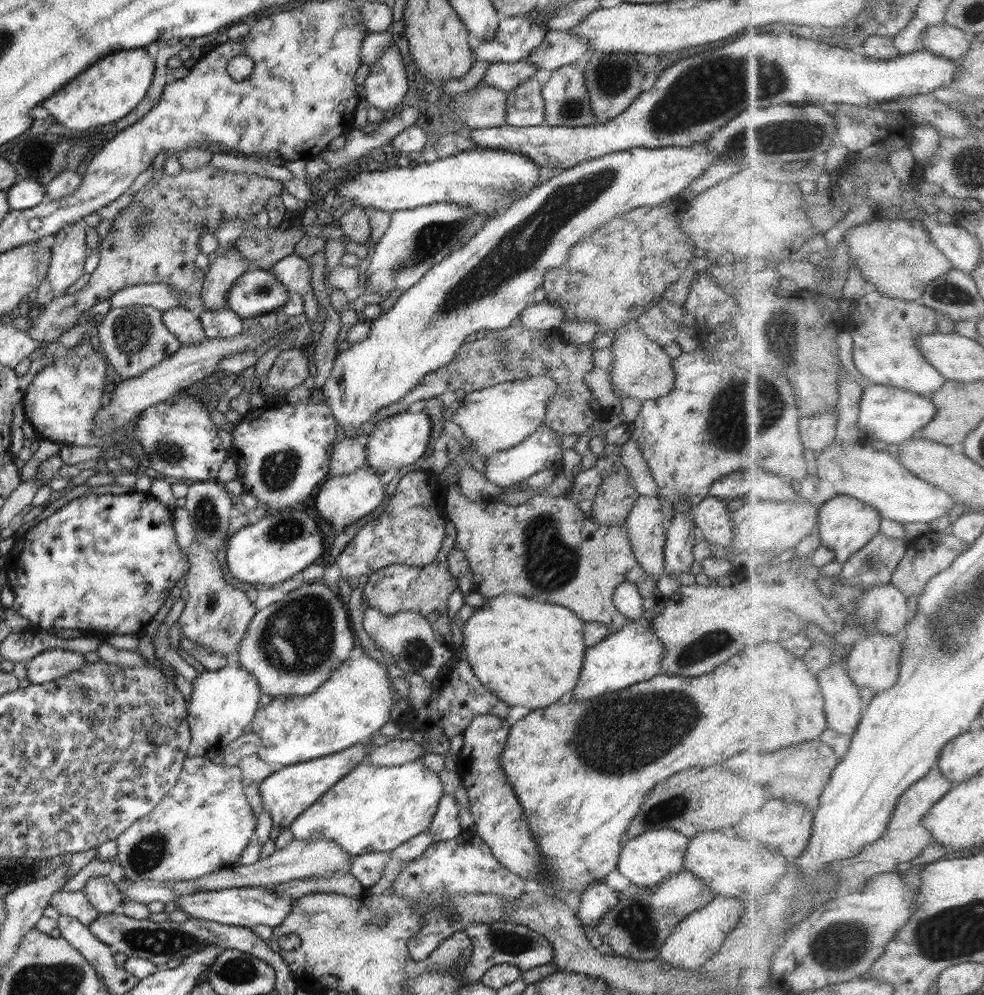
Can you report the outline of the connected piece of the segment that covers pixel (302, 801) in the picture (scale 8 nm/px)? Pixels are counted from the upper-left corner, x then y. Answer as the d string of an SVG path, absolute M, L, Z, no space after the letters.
M369 742L356 744L322 758L282 767L265 778L257 789L262 799L263 810L270 813L273 824L278 825L281 829L289 827L309 806L312 806L325 792L328 792L329 788L344 778L345 774L363 763L370 750L366 747L368 744Z

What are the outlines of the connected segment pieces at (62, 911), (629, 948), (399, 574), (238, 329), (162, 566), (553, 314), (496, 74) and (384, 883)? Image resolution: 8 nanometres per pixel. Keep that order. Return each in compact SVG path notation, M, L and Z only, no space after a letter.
M58 891L51 896L50 905L58 910L60 915L66 915L88 926L92 924L101 913L90 904L83 891Z
M692 872L670 875L654 886L631 884L619 892L617 905L599 918L595 929L602 936L603 943L612 948L616 955L635 961L654 960L659 956L658 948L678 923L689 914L704 908L713 898L712 890Z
M447 518L445 537L436 560L423 567L390 565L375 570L368 576L362 588L362 597L367 607L378 608L384 616L402 612L414 612L424 616L435 628L435 640L453 649L451 622L448 616L448 600L452 592L458 590L458 579L450 573L448 553L455 547L457 532L454 524Z
M231 308L206 309L199 314L204 334L212 339L227 339L242 332L244 324Z
M149 491L119 495L82 495L15 539L4 556L7 586L15 595L12 611L44 631L94 630L140 635L158 613L171 589L188 573L188 557L178 543L173 511Z
M540 302L528 305L519 315L524 327L533 331L550 331L565 321L563 310L552 303Z
M525 59L513 63L491 63L485 72L483 82L508 92L530 78L536 71L537 68Z
M426 831L396 847L391 851L386 867L384 867L382 878L374 884L371 892L382 894L388 888L391 888L393 880L400 872L400 869L404 867L404 864L410 862L410 860L420 858L426 852L426 849L430 848L434 843L435 836L430 831Z

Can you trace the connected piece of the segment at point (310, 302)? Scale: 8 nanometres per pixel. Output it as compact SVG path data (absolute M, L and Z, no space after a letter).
M295 253L282 258L271 269L276 280L283 284L288 291L296 292L305 300L304 314L308 318L316 319L318 314L318 302L310 286L310 263Z

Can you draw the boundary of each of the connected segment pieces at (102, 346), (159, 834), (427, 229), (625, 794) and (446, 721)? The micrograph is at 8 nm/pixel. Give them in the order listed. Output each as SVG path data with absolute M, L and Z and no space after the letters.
M130 305L111 308L102 323L96 325L93 337L97 348L105 355L108 366L119 374L119 380L134 378L171 357L183 344L172 334L161 316L163 311L152 306Z
M187 756L178 782L165 794L160 804L148 816L142 817L115 838L116 864L125 870L125 878L135 881L187 881L220 869L238 866L244 849L255 839L257 823L242 780L243 774L239 766L225 767L210 758Z
M434 203L412 210L397 210L391 213L391 221L380 242L375 246L374 255L368 266L369 292L386 292L412 288L432 266L440 263L453 251L460 249L464 242L472 239L478 230L490 222L496 214L473 213L464 205L456 203Z
M766 642L759 648L750 646L740 652L740 656L732 656L724 664L717 666L714 672L700 675L699 677L684 677L672 675L656 675L648 680L628 686L626 690L608 692L602 696L589 698L588 700L564 699L561 702L552 703L540 710L531 711L528 716L522 718L514 726L511 726L509 735L504 745L504 750L500 753L500 766L504 769L504 774L508 778L508 783L514 788L514 794L518 797L522 805L526 820L528 821L531 833L541 850L543 876L549 882L549 890L554 896L571 894L577 884L584 884L585 887L602 881L617 868L619 862L619 852L625 840L624 830L630 826L632 818L640 810L640 804L644 802L648 792L662 780L670 778L672 774L694 768L694 766L712 766L716 762L722 762L730 758L732 754L740 752L776 752L782 750L790 744L798 744L806 741L815 741L830 727L827 712L827 698L824 696L823 687L819 681L818 674L812 672L809 664L802 658L792 654L788 648L782 644Z
M454 653L454 657L444 666L438 674L438 680L432 679L430 682L421 674L406 673L404 680L410 684L408 688L406 711L398 721L397 727L401 730L421 730L427 732L433 728L440 728L451 739L458 734L463 734L472 719L476 716L491 715L500 719L506 719L510 714L510 705L500 702L492 692L488 692L478 678L472 674L472 668L466 660L460 660Z

